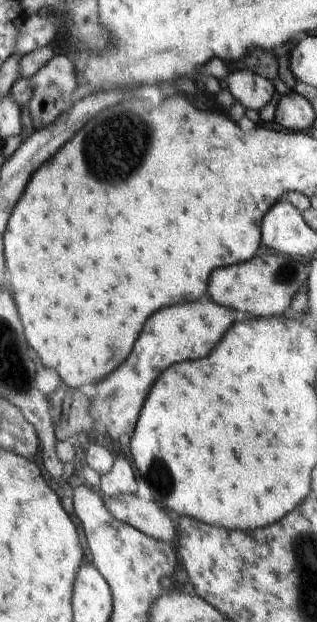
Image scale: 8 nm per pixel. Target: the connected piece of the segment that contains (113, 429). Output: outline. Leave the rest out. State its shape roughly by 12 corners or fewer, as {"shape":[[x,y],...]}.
{"shape":[[211,298],[157,310],[95,383],[101,438],[129,449],[157,374],[205,358],[235,312]]}

